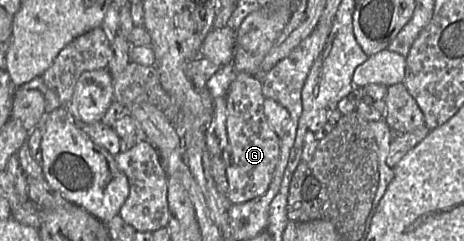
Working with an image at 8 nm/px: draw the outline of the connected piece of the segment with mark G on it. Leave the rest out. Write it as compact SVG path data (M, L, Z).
M237 72L226 94L228 142L221 154L228 180L226 196L233 204L250 201L265 193L279 160L280 137L265 116L265 99L260 75Z

